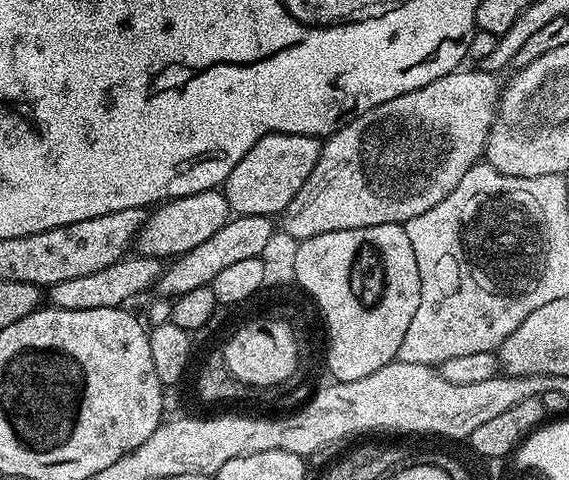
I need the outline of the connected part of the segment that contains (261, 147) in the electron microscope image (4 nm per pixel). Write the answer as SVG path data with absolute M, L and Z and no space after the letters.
M272 133L260 137L244 157L228 173L224 184L224 194L231 212L239 215L281 216L286 206L300 193L300 185L308 181L308 173L316 169L316 161L322 152L322 143L312 135L289 135Z

